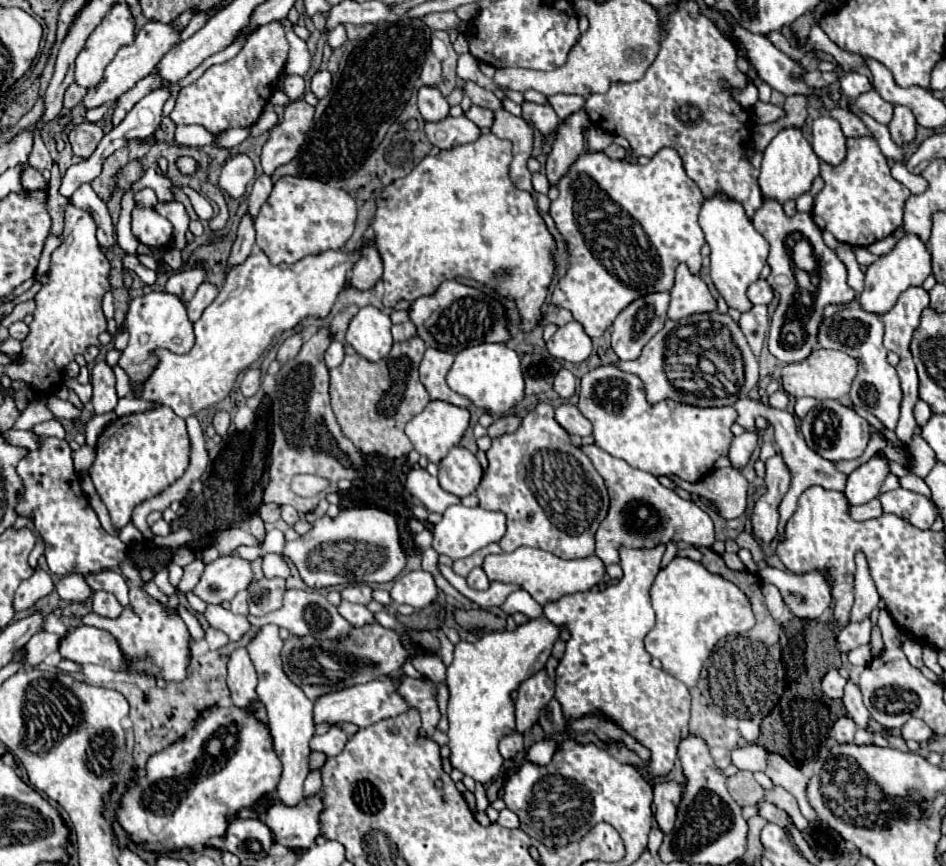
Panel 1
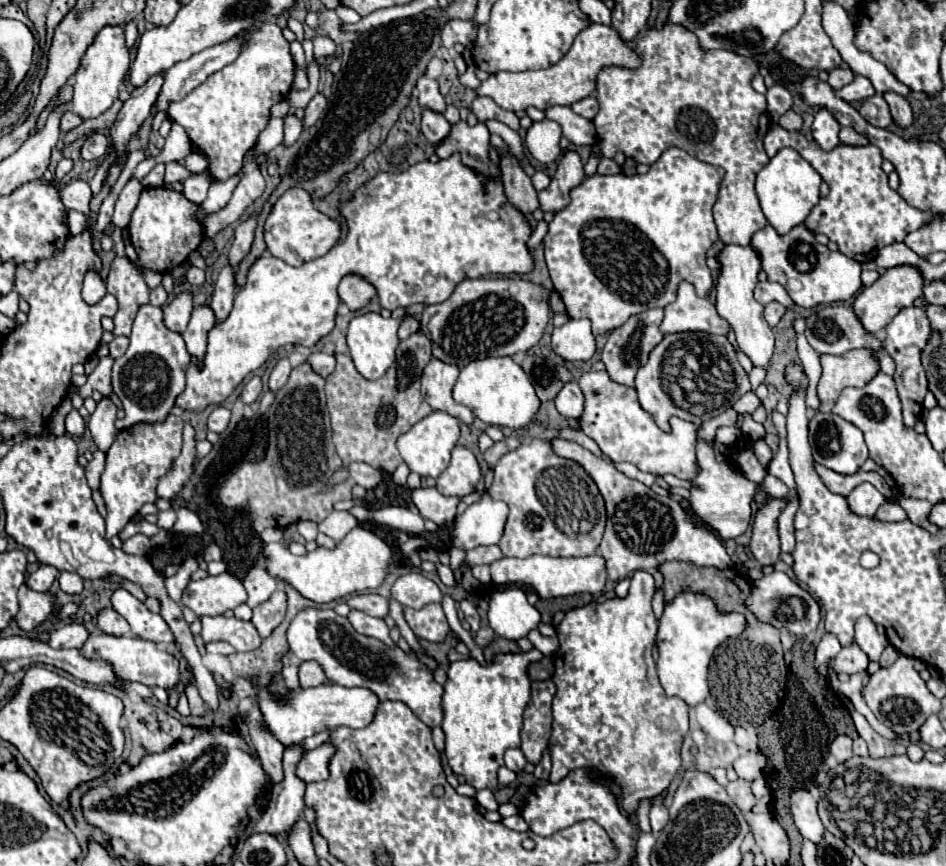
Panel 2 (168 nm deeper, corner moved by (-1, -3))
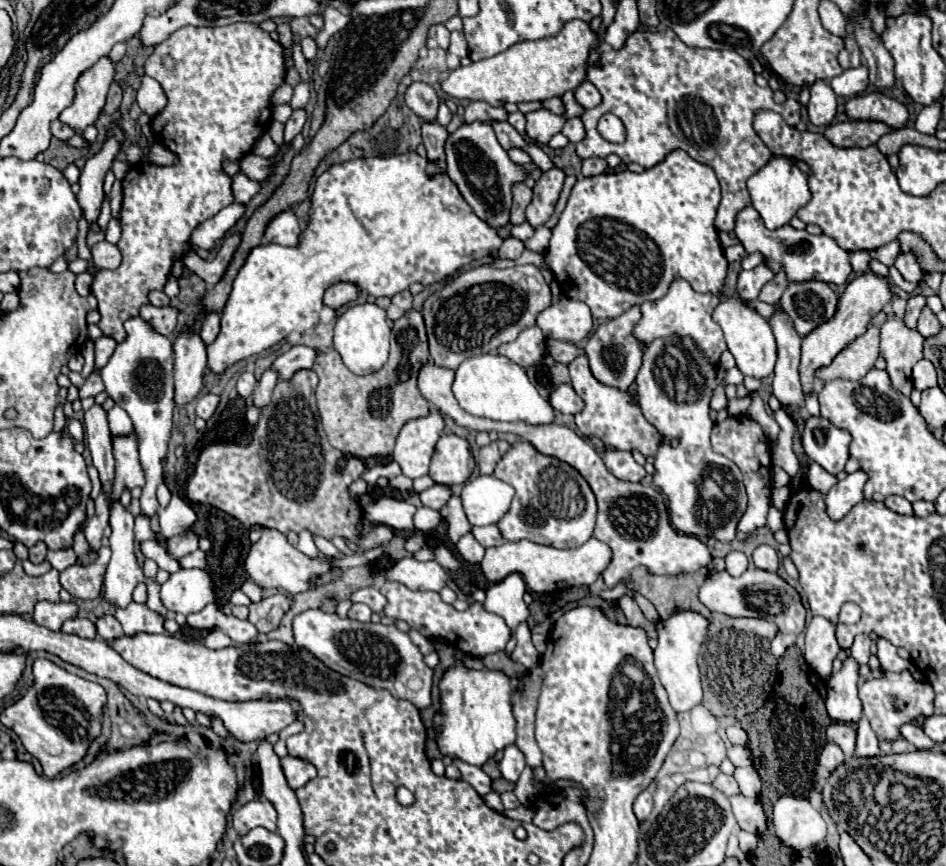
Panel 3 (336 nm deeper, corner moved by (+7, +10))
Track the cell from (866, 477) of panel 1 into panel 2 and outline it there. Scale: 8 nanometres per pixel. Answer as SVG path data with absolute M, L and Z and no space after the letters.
M862 482L860 486L856 486L846 496L846 500L848 500L850 510L858 516L874 516L878 506L882 506L886 502L884 496L870 482Z

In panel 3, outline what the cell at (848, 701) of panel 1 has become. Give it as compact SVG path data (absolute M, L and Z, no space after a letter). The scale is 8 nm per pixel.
M862 717L862 721L858 723L858 739L856 739L856 757L876 757L880 755L880 749L878 749L878 737L876 733L872 731L870 723L866 717Z

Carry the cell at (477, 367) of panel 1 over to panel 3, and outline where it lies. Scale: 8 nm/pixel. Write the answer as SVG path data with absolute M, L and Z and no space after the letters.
M480 355L462 361L456 369L454 395L460 407L476 417L494 421L524 421L528 425L548 425L556 421L556 413L548 399L540 397L538 389L530 383L526 371L502 355Z

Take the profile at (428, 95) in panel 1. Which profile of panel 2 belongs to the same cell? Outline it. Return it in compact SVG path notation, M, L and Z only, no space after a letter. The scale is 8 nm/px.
M422 110L422 132L430 144L438 144L450 132L450 122L444 114L436 114L434 110Z

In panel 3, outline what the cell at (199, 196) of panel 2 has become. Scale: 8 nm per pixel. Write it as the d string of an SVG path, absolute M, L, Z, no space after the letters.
M154 143L154 145L150 147L148 161L150 161L150 163L156 163L156 165L174 165L174 163L176 163L176 157L174 157L174 153L170 153L164 145Z

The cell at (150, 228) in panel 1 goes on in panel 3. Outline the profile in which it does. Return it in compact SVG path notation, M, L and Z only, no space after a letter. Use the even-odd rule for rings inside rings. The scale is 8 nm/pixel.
M234 23L234 25L226 25L226 27L184 27L184 29L178 29L176 33L172 33L172 37L168 37L166 41L162 41L160 45L154 47L152 55L146 59L144 63L144 71L146 75L154 77L166 97L168 97L168 105L156 115L152 117L150 121L150 127L152 127L152 133L154 133L154 139L164 145L166 149L170 149L174 155L176 155L176 163L174 165L168 165L168 167L160 167L160 165L152 165L152 163L142 163L140 167L138 165L132 165L130 171L126 173L124 181L122 181L122 191L124 191L124 201L122 201L122 211L120 211L120 225L122 225L122 237L120 241L116 243L116 247L122 251L122 263L120 267L112 269L112 271L106 271L106 269L100 269L98 275L94 277L92 281L92 295L98 299L98 313L100 313L100 321L98 321L98 327L102 329L104 335L112 337L116 343L124 341L124 327L122 323L128 319L128 317L136 317L140 307L150 303L148 301L148 293L150 291L162 291L166 281L168 281L168 275L170 275L170 269L172 269L172 263L176 259L182 259L188 251L190 251L190 235L192 231L202 223L206 221L208 217L216 215L220 209L224 209L226 205L230 205L234 201L232 197L232 179L230 175L226 175L226 171L222 169L222 161L230 159L230 161L236 161L236 159L242 159L244 155L248 155L254 147L254 143L268 131L270 127L270 121L272 121L272 93L276 91L276 87L280 87L284 83L284 75L286 75L286 65L284 65L284 53L282 53L282 45L274 39L270 39L270 35L266 31L262 31L258 25L252 25L252 23ZM164 55L170 55L174 61L176 61L176 67L172 71L164 69L160 65L160 59Z

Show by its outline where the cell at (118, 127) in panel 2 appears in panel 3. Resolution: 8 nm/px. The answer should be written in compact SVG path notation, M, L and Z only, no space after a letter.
M112 125L110 139L104 143L104 147L96 155L92 155L86 161L86 167L82 169L80 193L76 197L84 211L86 221L90 225L94 225L98 221L98 215L102 209L102 199L104 199L104 191L102 191L104 175L112 167L112 161L122 145L124 145L124 133L116 125Z

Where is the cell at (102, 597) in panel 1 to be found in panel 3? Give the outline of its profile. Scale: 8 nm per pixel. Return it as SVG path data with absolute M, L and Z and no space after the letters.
M104 615L96 621L96 629L98 629L98 635L104 639L104 641L114 641L118 637L122 637L122 625L116 621L116 617L112 615Z

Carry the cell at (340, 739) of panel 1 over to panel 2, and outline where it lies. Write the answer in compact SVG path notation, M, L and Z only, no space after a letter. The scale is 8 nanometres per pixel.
M330 742L320 744L318 748L310 750L298 764L296 774L298 778L302 778L304 782L318 782L318 780L326 780L330 776L328 770L328 762L330 758L336 754L336 746L332 746Z

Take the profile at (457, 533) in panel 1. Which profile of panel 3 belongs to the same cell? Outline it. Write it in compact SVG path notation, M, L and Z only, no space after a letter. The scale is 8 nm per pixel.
M476 477L462 489L462 507L470 525L498 523L510 509L514 497L512 485L496 477Z

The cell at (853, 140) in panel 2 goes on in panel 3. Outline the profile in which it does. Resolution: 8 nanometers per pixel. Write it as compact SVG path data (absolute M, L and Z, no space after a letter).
M844 121L834 123L826 129L824 137L836 147L848 149L848 147L868 147L874 145L882 135L886 135L890 129L884 123L866 123L866 121Z

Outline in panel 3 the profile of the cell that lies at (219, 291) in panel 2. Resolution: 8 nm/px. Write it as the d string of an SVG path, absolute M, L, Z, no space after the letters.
M208 313L202 321L202 329L200 329L200 339L204 341L204 345L210 345L220 331L220 315L218 313Z

